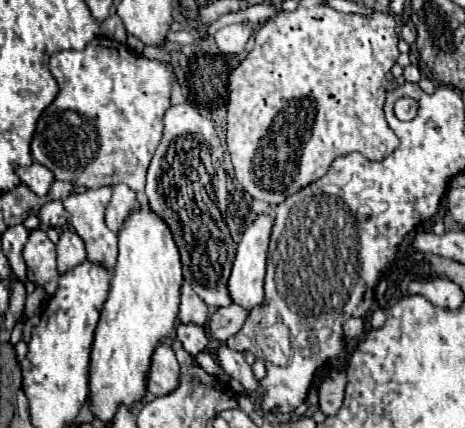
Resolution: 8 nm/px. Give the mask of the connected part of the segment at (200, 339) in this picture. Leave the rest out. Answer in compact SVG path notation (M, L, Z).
M178 325L176 329L176 337L180 339L182 347L190 353L190 355L198 355L200 351L204 351L208 347L208 335L206 329L200 325Z

